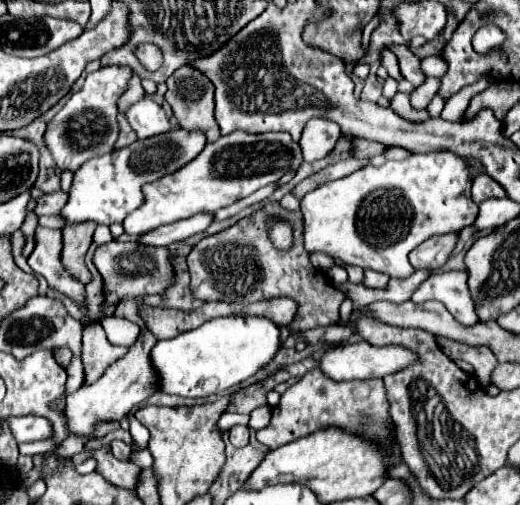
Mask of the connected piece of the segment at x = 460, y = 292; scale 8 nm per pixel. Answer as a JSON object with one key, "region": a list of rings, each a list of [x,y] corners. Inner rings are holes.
{"region":[[[467,271],[433,273],[427,281],[419,285],[419,289],[411,297],[413,303],[425,303],[431,299],[441,301],[461,325],[475,325],[479,321],[475,313],[475,303],[467,287]]]}

